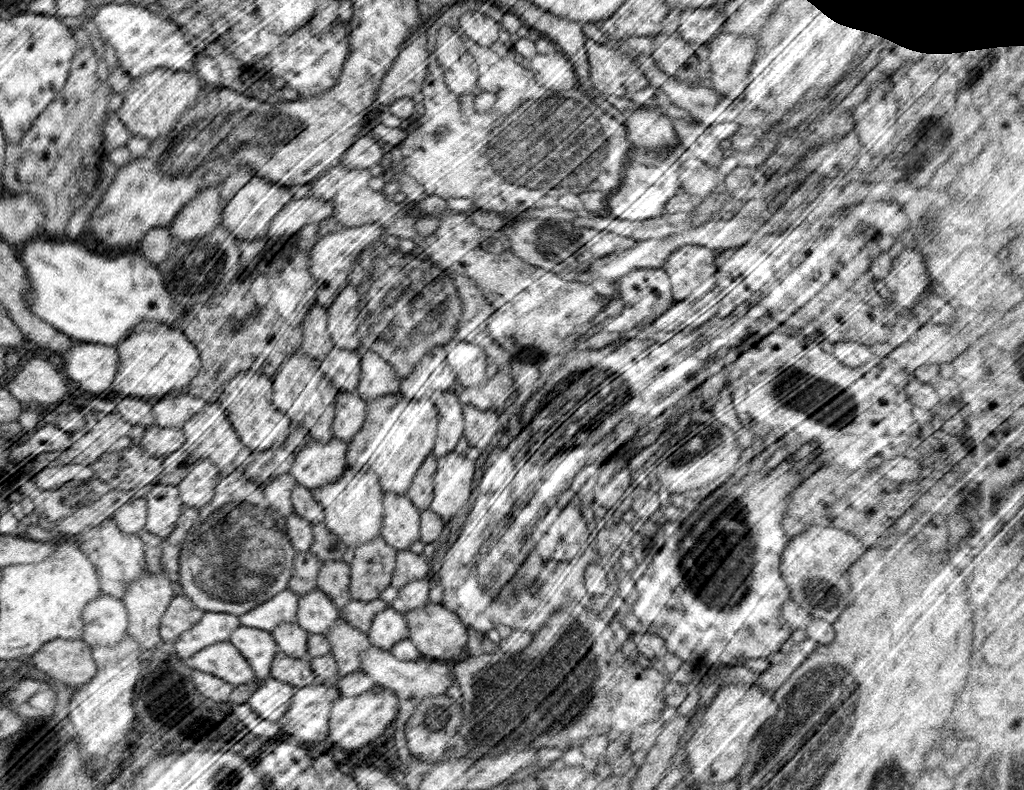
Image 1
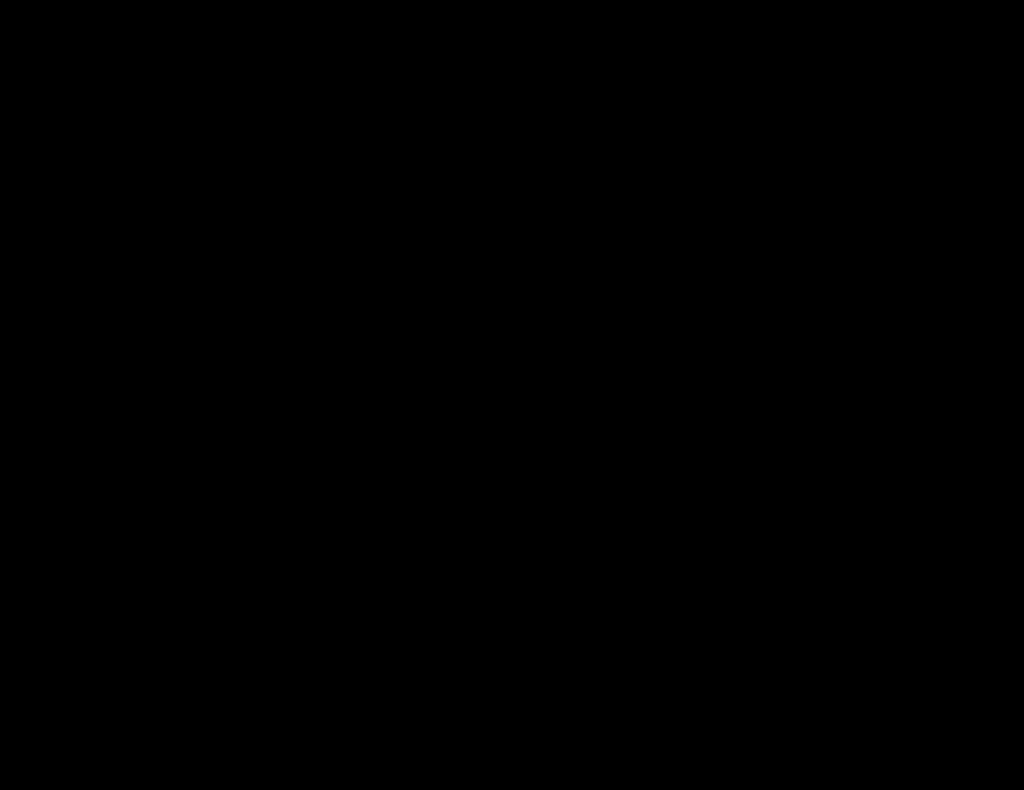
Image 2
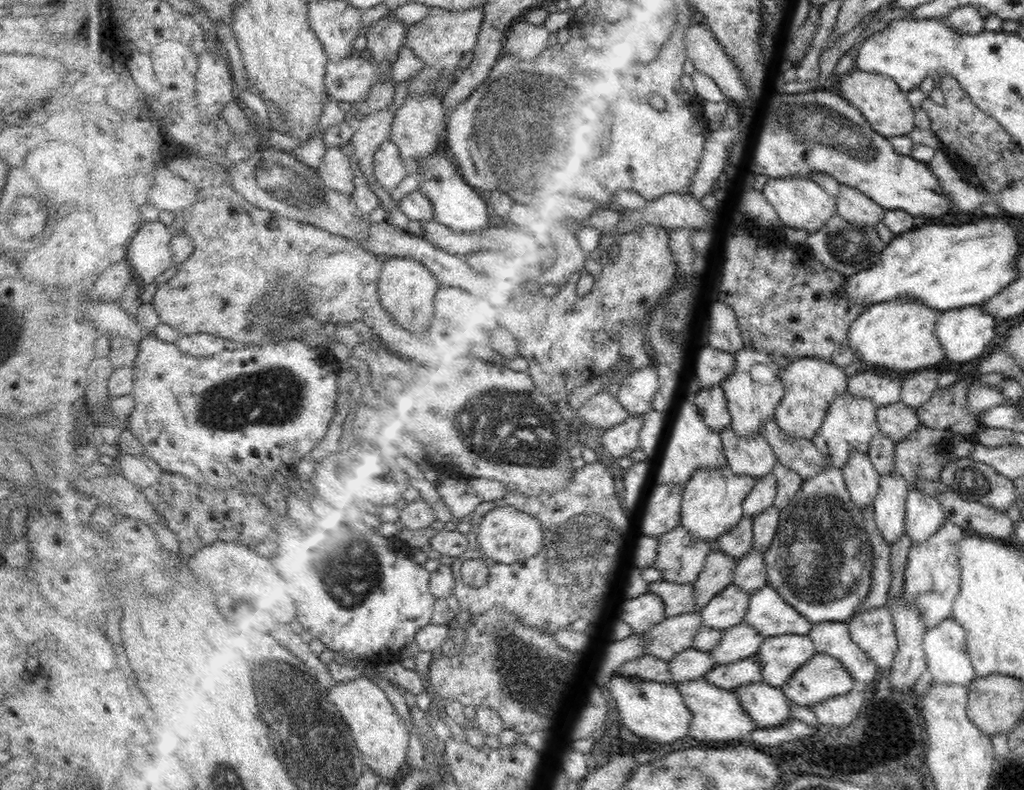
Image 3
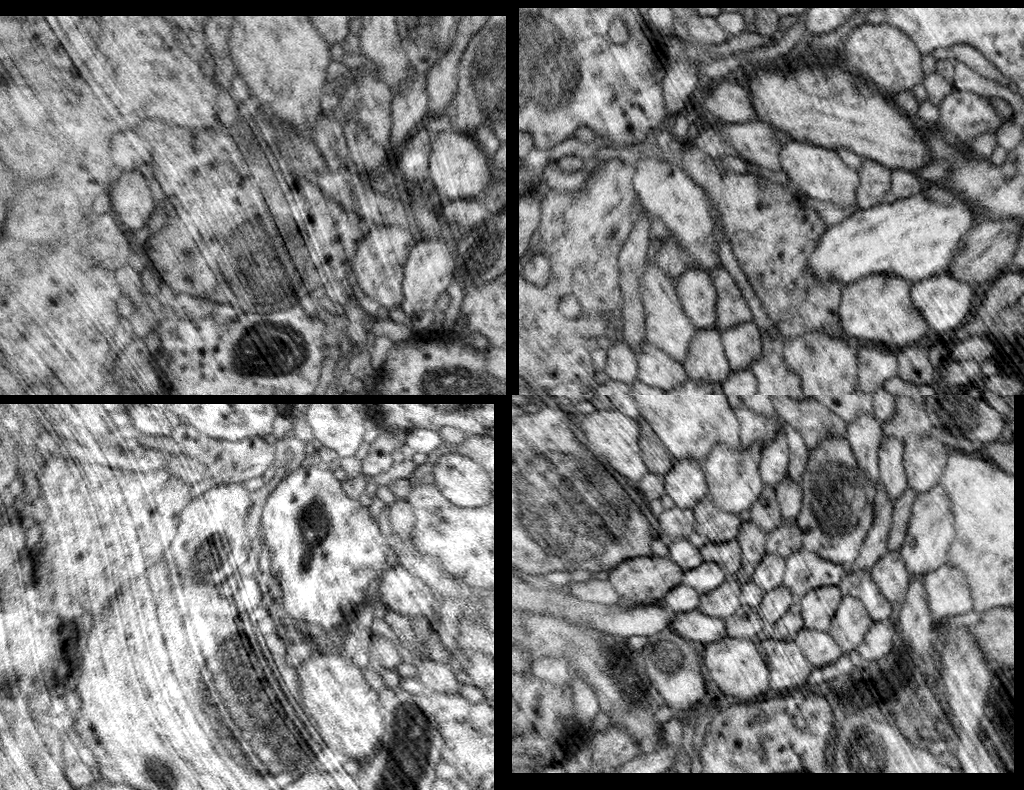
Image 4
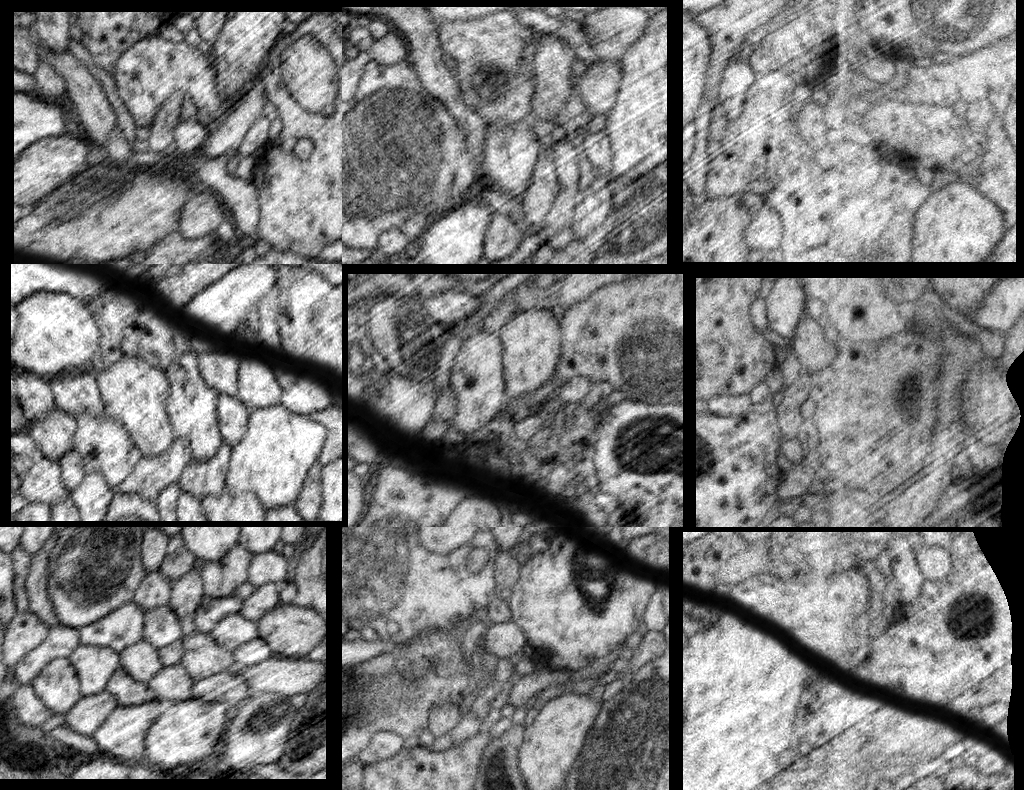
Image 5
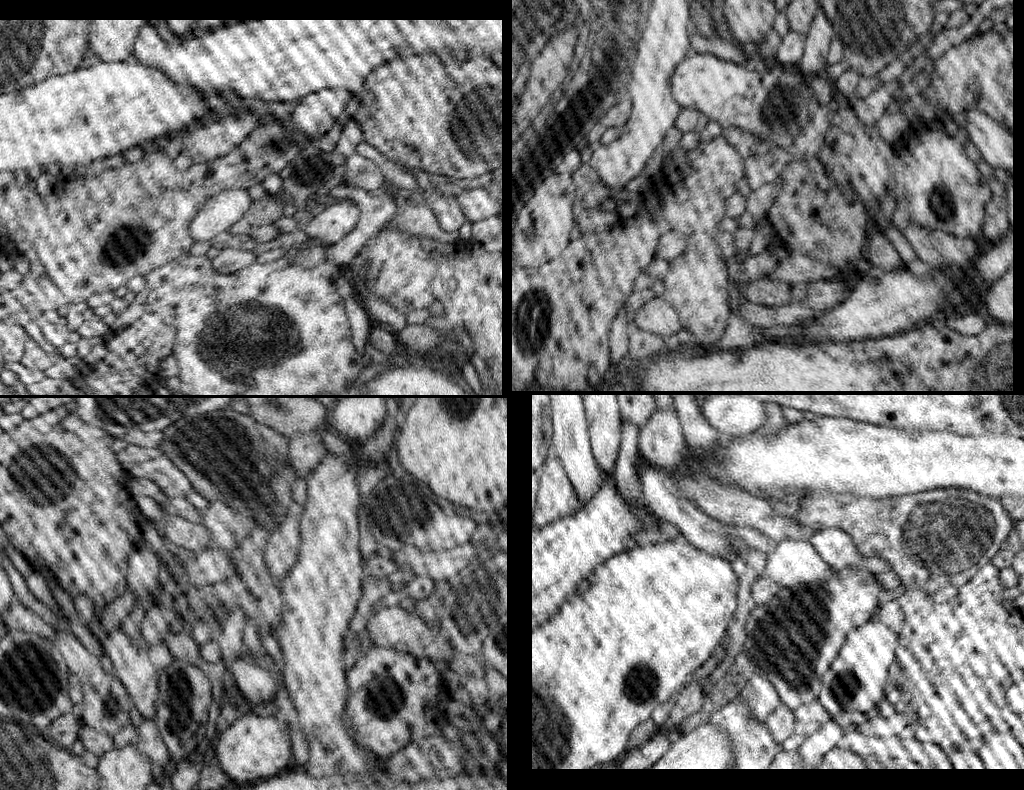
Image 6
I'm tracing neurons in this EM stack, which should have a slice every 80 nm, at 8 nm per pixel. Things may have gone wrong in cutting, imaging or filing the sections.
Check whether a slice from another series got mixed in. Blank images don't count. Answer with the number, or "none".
6

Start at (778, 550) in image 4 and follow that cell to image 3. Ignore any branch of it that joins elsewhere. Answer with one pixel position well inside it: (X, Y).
(752, 576)

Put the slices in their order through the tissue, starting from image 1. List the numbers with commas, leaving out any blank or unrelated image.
1, 3, 5, 4

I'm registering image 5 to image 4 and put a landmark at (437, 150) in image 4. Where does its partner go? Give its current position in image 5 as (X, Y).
(471, 229)

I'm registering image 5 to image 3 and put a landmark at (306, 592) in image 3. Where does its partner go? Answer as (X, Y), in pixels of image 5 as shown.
(633, 594)

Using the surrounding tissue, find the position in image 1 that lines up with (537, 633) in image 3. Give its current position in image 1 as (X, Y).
(544, 641)

